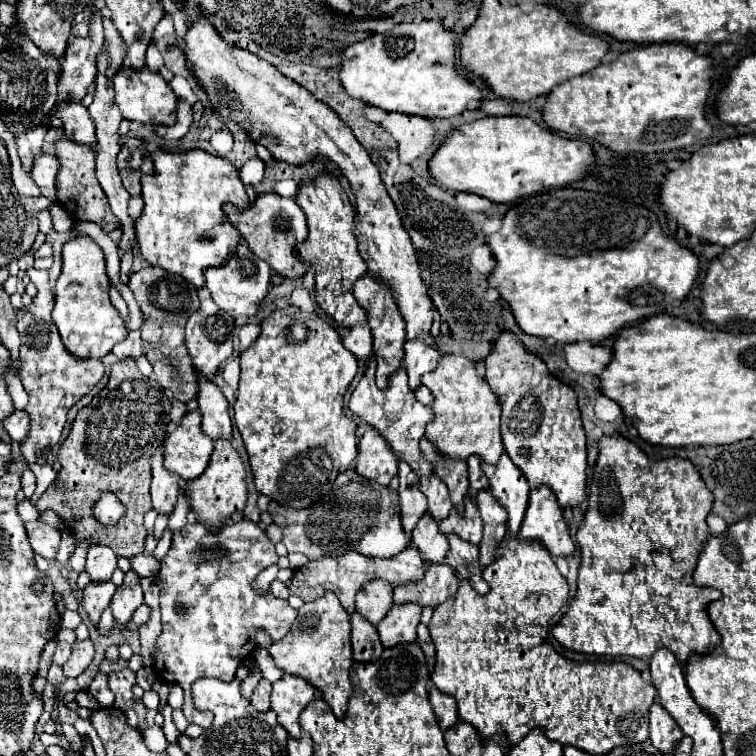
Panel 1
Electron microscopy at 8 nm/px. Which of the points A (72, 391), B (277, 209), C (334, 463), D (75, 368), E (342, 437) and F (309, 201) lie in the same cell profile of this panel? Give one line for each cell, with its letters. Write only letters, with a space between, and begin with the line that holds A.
A D
B
C E
F

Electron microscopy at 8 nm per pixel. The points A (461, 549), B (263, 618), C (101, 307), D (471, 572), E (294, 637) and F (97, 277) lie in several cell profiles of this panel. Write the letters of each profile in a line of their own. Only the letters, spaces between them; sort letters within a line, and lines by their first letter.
A D
B
C F
E

